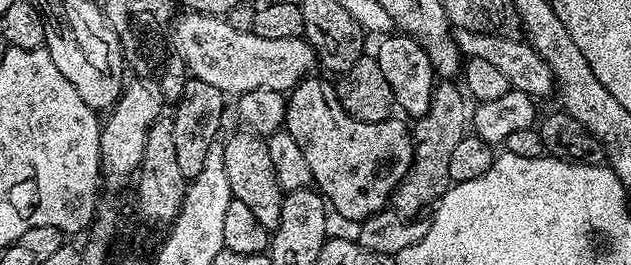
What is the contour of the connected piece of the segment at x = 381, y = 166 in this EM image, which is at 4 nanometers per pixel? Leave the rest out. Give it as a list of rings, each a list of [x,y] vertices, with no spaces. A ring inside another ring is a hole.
[[[310,75],[305,78],[301,84],[296,85],[293,90],[288,94],[287,104],[285,107],[285,123],[284,128],[295,139],[295,143],[299,143],[299,148],[303,150],[303,156],[307,159],[307,167],[311,167],[311,175],[313,176],[313,185],[323,194],[326,202],[334,210],[337,210],[339,215],[345,215],[347,219],[362,222],[365,218],[380,213],[382,209],[390,204],[392,195],[397,190],[397,185],[404,180],[405,176],[409,174],[409,169],[413,166],[413,148],[415,146],[415,137],[409,129],[404,125],[404,120],[397,121],[398,119],[390,119],[388,121],[361,121],[357,117],[351,116],[347,110],[341,106],[337,98],[336,84],[324,81],[323,78],[317,77],[318,75]]]

